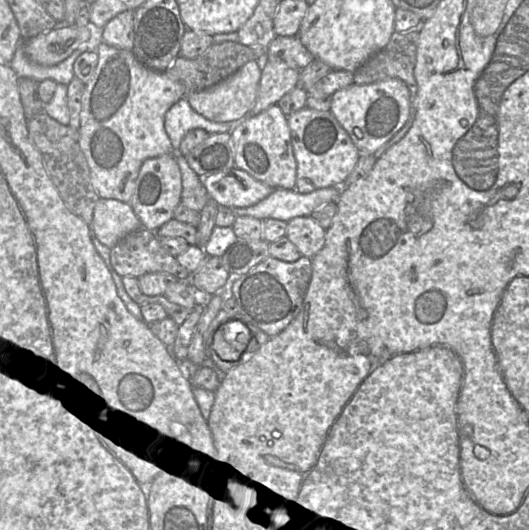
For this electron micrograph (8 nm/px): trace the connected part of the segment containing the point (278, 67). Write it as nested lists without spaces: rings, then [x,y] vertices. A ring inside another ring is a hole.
[[[265,62],[259,82],[257,98],[249,115],[255,115],[276,104],[298,85],[300,70],[284,62]]]

